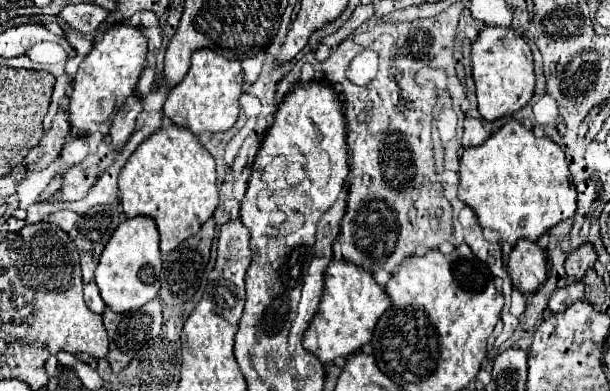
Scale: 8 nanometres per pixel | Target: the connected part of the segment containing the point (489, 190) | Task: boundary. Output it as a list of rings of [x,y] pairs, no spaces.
[[[509,120],[499,132],[491,134],[479,146],[463,150],[459,160],[459,200],[473,208],[481,228],[489,228],[501,236],[503,242],[515,244],[519,238],[537,240],[543,232],[575,214],[577,192],[571,182],[571,172],[563,150],[547,136],[535,136],[521,122]]]

